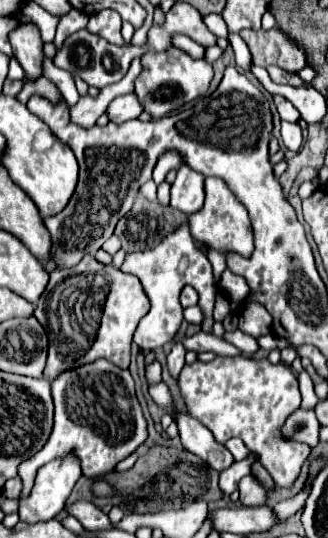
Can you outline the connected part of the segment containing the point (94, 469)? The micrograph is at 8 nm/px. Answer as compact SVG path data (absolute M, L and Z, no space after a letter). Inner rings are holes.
M95 361L81 369L73 369L73 373L63 373L63 377L53 381L51 389L55 401L55 425L45 447L19 465L19 477L23 479L21 499L29 495L37 469L55 457L59 459L73 453L81 463L81 475L95 481L113 471L119 461L135 453L147 439L147 421L129 371L119 369L109 361Z

